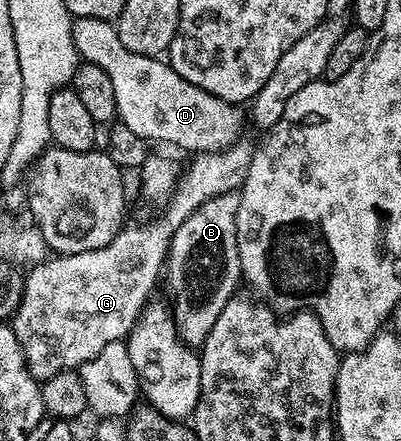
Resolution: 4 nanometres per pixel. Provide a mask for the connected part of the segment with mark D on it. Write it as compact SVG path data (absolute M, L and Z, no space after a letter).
M76 18L72 29L72 39L75 41L78 56L84 62L99 65L107 73L114 90L120 124L129 128L141 140L171 143L181 149L193 151L189 153L224 150L226 146L238 140L241 115L238 112L240 110L234 104L225 102L223 99L207 93L206 90L199 89L197 85L185 81L183 77L175 73L168 62L156 56L149 57L129 51L121 43L117 30L111 21L100 20L99 18Z

